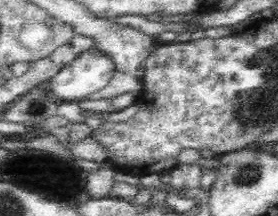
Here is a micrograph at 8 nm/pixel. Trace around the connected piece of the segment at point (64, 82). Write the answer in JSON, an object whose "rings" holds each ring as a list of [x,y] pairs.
{"rings":[[[88,49],[54,73],[48,80],[48,88],[60,103],[79,103],[92,92],[102,90],[114,71],[115,64],[109,56]]]}

